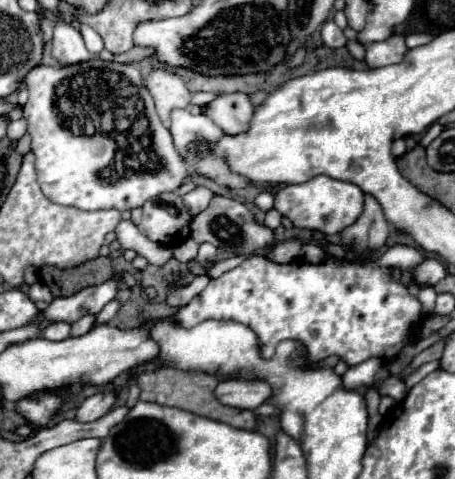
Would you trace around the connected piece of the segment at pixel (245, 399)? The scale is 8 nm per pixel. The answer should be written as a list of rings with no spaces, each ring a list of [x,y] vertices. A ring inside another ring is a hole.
[[[227,380],[221,382],[215,390],[215,396],[233,408],[241,410],[255,410],[261,404],[265,404],[271,398],[273,390],[267,382],[263,380]]]

